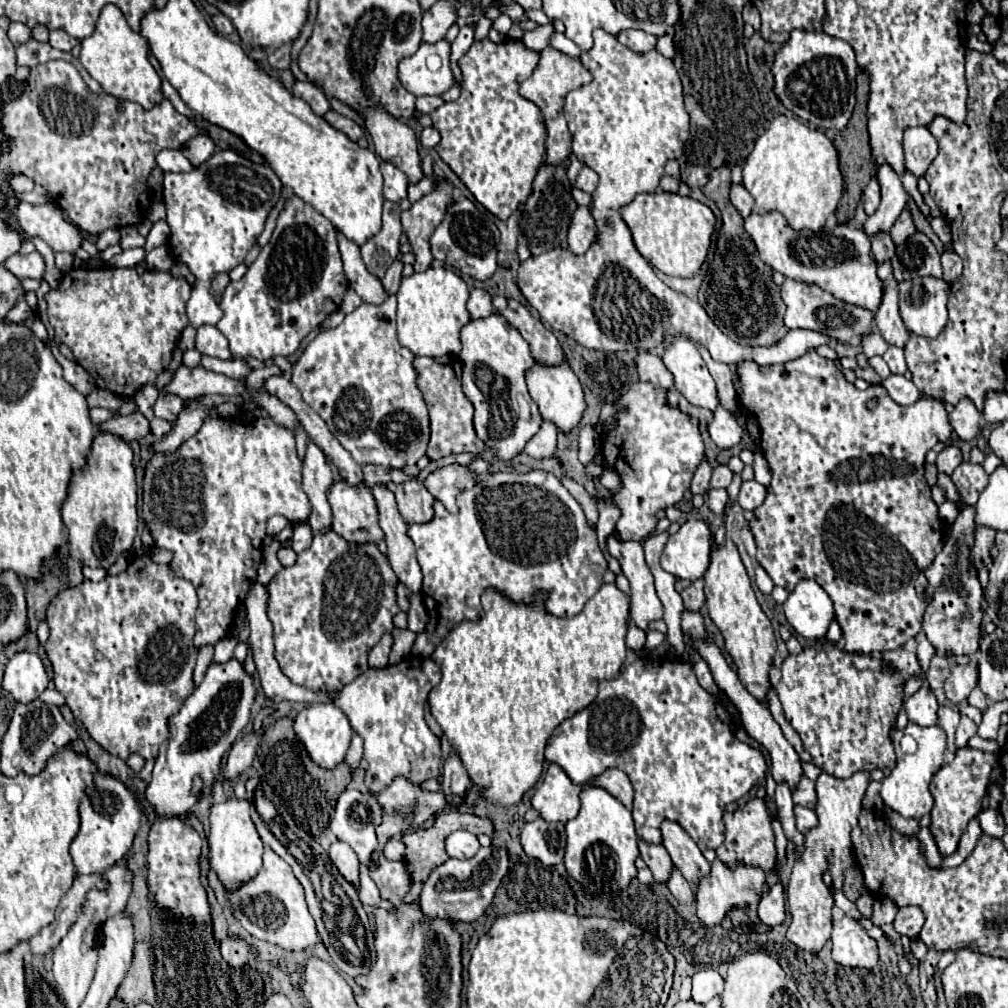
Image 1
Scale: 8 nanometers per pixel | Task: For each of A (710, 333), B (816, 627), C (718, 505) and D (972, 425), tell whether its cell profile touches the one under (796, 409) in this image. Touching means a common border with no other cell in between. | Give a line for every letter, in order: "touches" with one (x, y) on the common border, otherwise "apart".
A: touches (775, 363)
B: touches (821, 588)
C: apart
D: touches (949, 422)

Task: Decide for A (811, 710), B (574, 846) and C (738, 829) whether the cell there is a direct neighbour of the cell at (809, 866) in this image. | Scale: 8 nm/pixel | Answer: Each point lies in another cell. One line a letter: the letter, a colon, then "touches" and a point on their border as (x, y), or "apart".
A: touches (844, 777)
B: apart
C: apart

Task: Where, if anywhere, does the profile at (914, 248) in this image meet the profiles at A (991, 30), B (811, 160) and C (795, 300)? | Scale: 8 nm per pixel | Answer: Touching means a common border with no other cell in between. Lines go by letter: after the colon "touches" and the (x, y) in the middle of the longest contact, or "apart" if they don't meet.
A: apart
B: apart
C: apart

